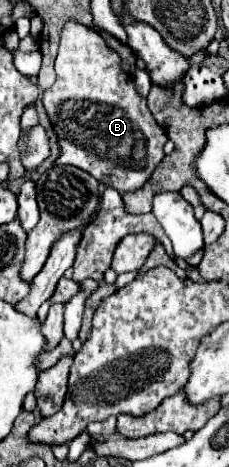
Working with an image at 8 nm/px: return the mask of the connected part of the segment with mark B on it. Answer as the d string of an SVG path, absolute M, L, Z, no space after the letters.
M68 20L62 28L54 70L58 78L54 86L44 92L42 102L58 134L58 144L62 154L56 160L56 164L76 166L94 176L96 180L106 182L106 186L116 188L120 194L142 188L142 182L150 178L154 166L158 166L158 162L164 158L164 144L168 136L164 128L156 124L152 112L146 106L146 98L138 96L138 92L134 90L134 84L128 78L130 74L122 74L120 58L114 54L114 50L106 46L100 34L96 34L94 30L86 28L76 20L72 22Z

